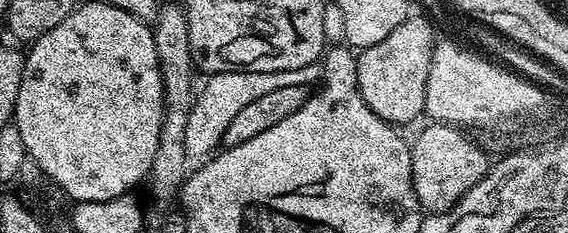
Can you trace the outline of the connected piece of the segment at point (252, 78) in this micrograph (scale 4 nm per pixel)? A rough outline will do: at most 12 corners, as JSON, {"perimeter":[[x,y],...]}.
{"perimeter":[[316,64],[211,75],[186,124],[193,155],[211,155],[249,100],[319,83]]}

